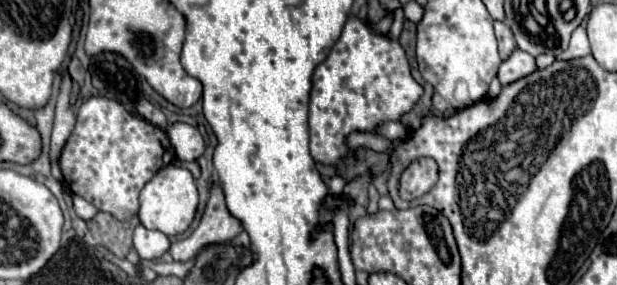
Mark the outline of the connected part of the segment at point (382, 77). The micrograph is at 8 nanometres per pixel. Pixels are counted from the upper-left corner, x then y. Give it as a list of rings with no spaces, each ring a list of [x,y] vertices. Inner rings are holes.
[[[349,17],[339,41],[333,45],[327,59],[313,73],[313,87],[309,99],[309,133],[313,159],[325,165],[335,165],[347,151],[345,137],[351,131],[373,131],[383,121],[399,121],[399,117],[413,107],[421,93],[423,87],[411,77],[403,47],[385,35],[371,33],[369,25],[361,19]]]

